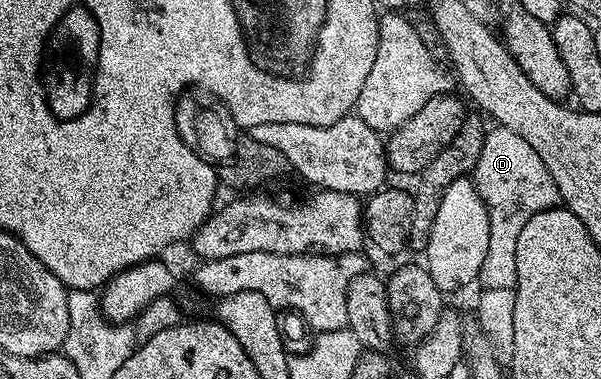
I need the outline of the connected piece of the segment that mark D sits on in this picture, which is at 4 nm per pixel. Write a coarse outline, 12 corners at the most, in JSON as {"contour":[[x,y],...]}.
{"contour":[[485,134],[472,180],[484,199],[482,289],[514,289],[516,239],[555,208],[554,180],[520,135]]}

